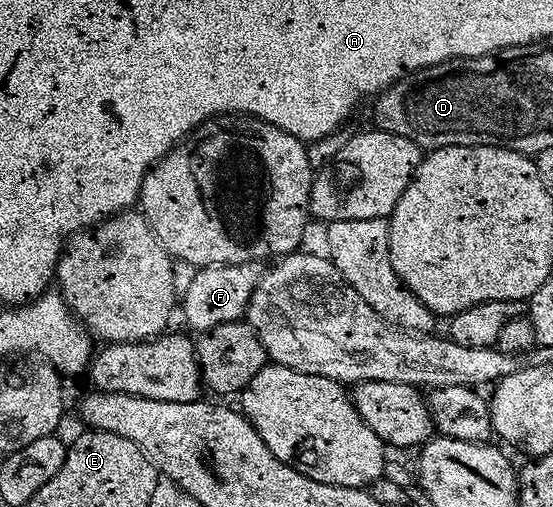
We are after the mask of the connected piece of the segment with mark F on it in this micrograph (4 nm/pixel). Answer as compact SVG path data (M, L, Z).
M256 262L204 266L195 269L192 284L188 284L188 288L180 298L180 314L182 310L187 324L192 329L198 330L197 332L205 332L225 322L239 320L250 306L250 297L258 287L263 273L263 267Z

